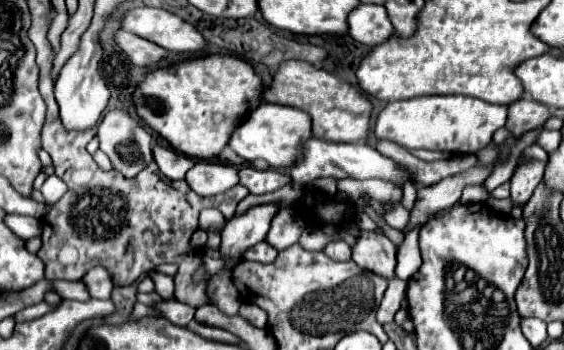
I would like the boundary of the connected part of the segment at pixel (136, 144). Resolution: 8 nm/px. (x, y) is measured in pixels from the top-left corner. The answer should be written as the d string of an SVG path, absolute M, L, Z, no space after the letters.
M123 110L105 114L97 136L113 170L121 172L125 178L135 178L149 162L153 162L151 134Z

